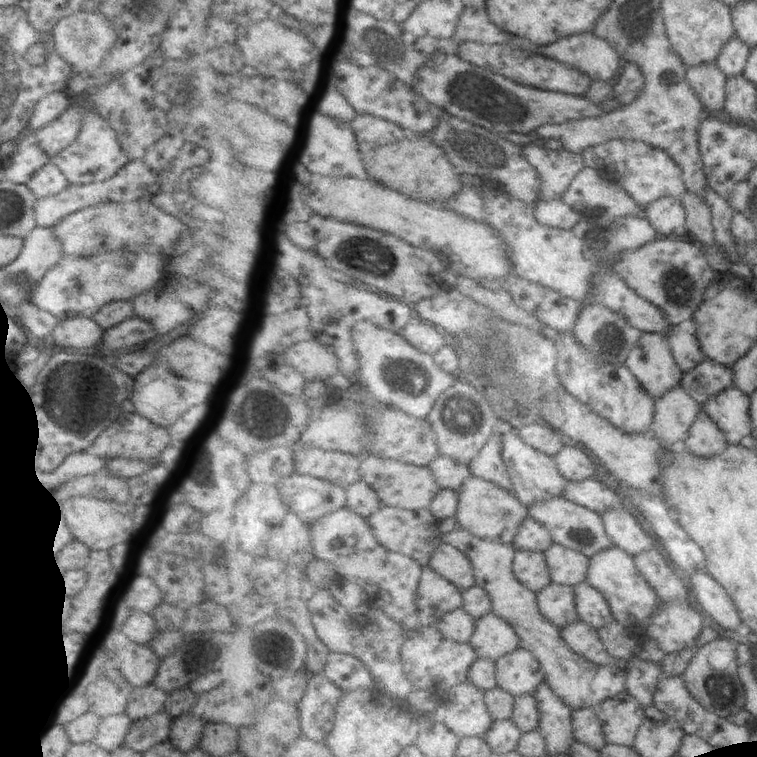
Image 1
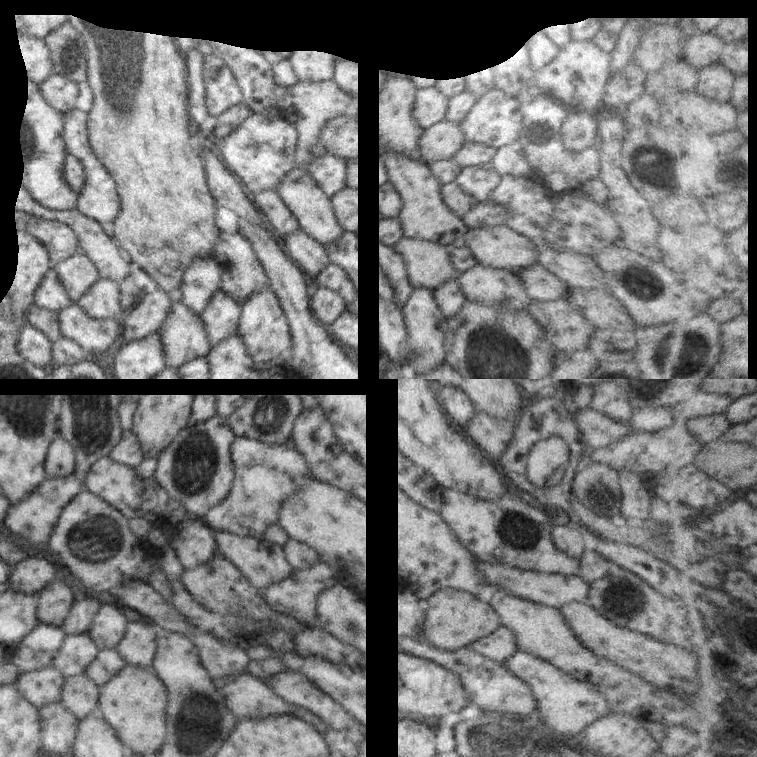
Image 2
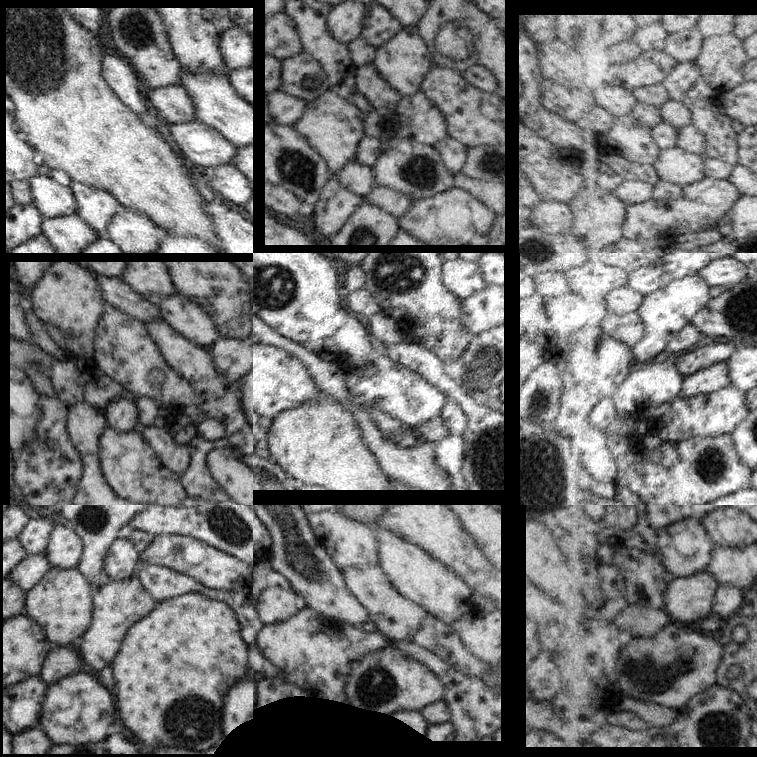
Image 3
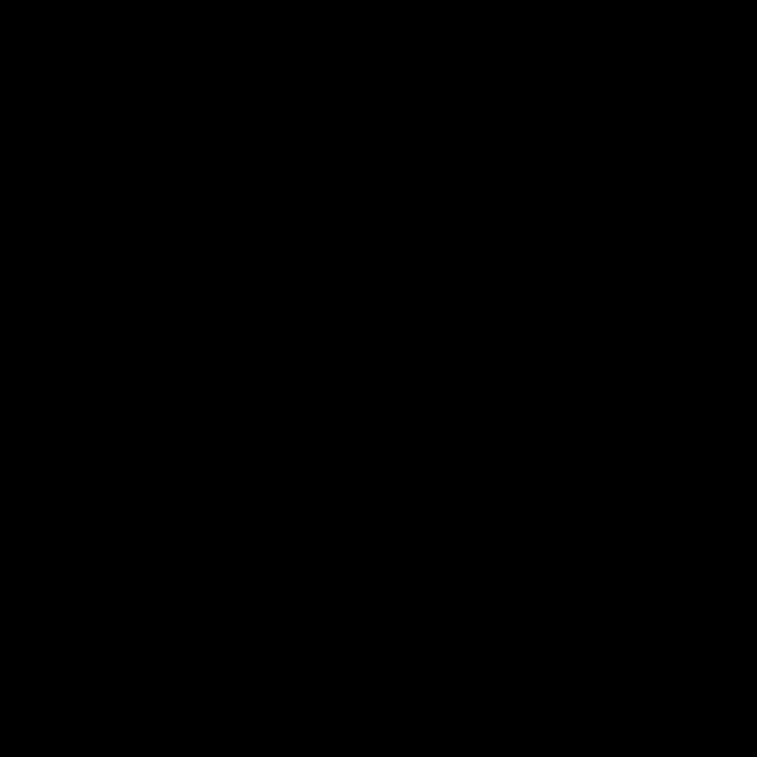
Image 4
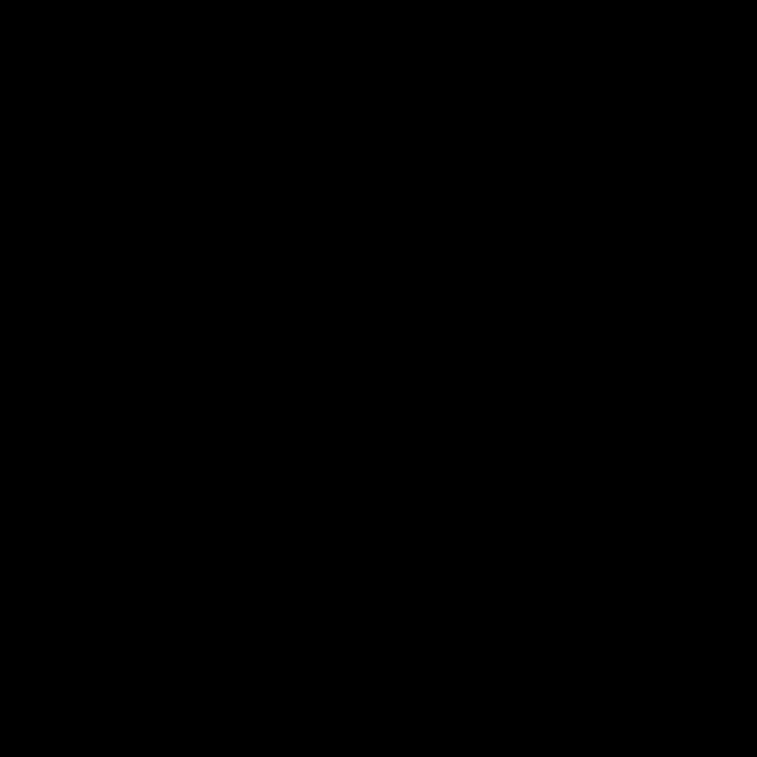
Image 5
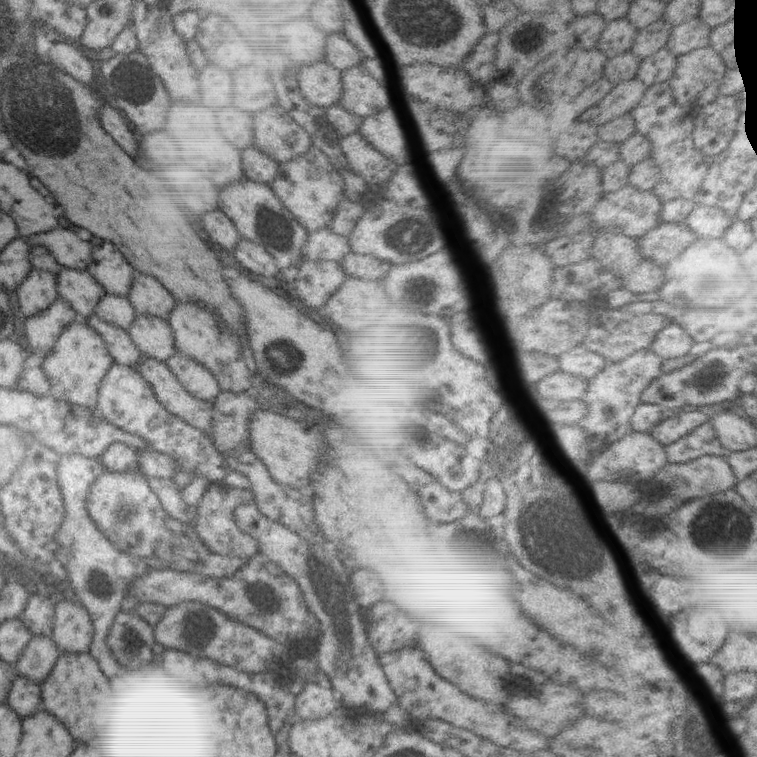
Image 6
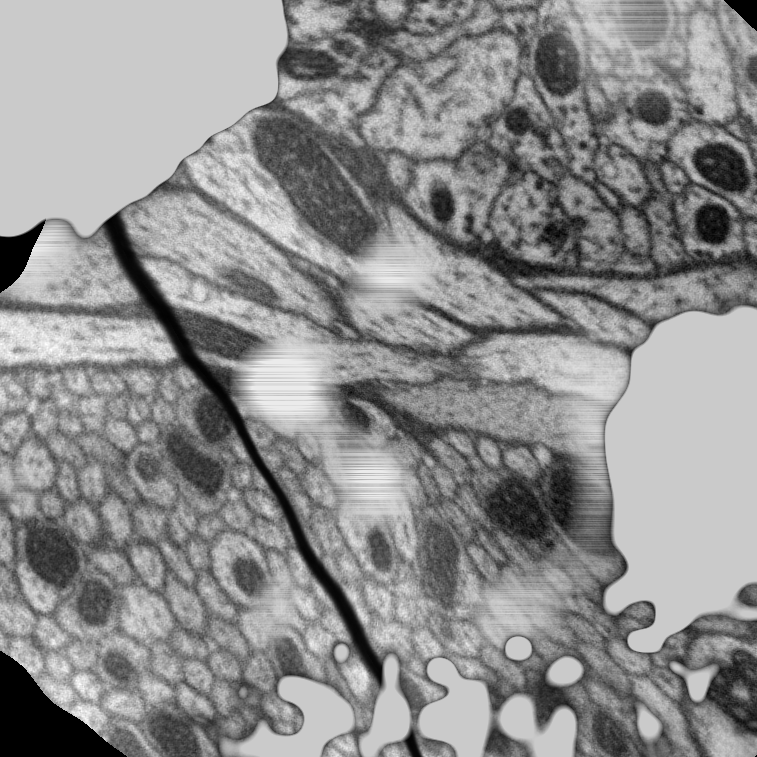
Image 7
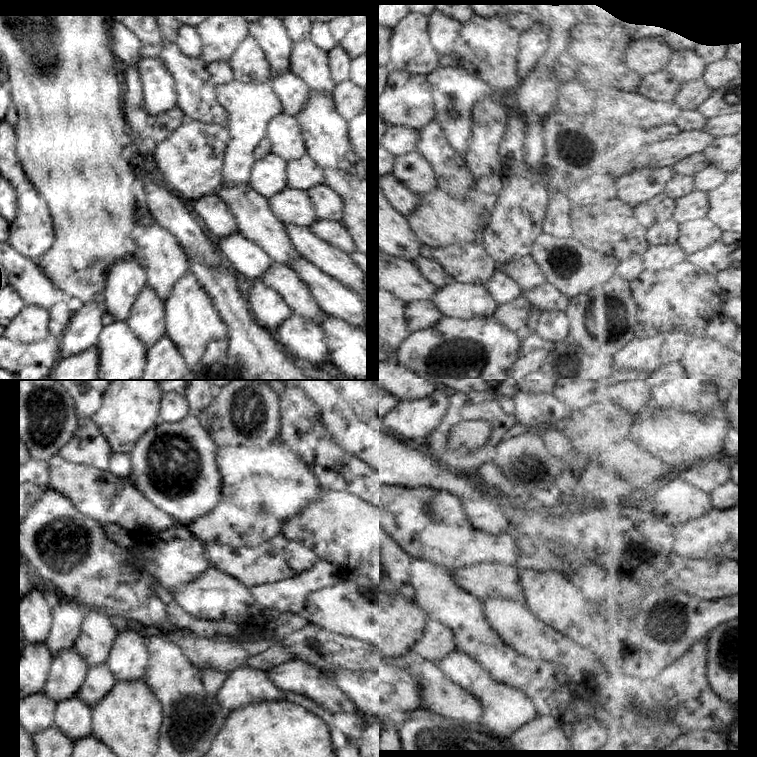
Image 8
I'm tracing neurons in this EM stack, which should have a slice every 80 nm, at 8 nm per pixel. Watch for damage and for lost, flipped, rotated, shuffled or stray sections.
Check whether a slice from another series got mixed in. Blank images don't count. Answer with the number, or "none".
7

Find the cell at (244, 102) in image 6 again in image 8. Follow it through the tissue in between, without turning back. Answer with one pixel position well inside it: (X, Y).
(303, 174)

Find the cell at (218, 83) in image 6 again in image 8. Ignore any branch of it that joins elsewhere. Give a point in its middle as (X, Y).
(267, 177)

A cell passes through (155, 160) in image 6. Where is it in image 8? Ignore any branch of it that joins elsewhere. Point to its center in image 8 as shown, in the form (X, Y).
(249, 259)

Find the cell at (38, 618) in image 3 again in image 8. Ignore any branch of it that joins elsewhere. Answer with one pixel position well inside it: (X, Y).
(126, 718)

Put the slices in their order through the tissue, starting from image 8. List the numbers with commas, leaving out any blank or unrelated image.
8, 2, 1, 3, 6

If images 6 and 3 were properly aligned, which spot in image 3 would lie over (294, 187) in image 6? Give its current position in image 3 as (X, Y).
(313, 124)

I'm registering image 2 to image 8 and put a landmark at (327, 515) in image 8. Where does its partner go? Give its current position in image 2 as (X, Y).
(331, 513)

